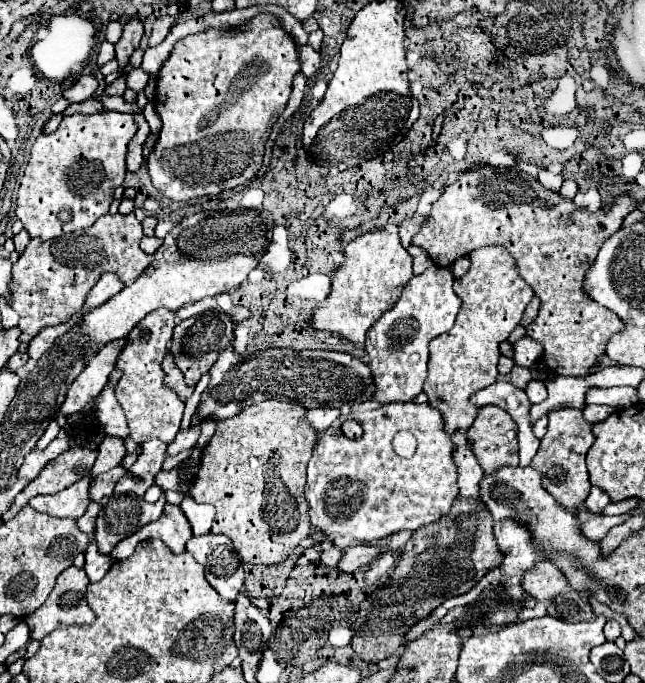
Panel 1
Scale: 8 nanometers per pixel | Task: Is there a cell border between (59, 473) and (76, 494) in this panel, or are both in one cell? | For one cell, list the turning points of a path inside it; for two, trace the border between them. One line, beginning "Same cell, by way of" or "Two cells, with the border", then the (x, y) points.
Two cells, with the border (28, 504), (37, 495), (59, 493), (59, 491), (65, 490), (73, 485), (73, 483), (79, 481), (79, 479), (90, 477)

